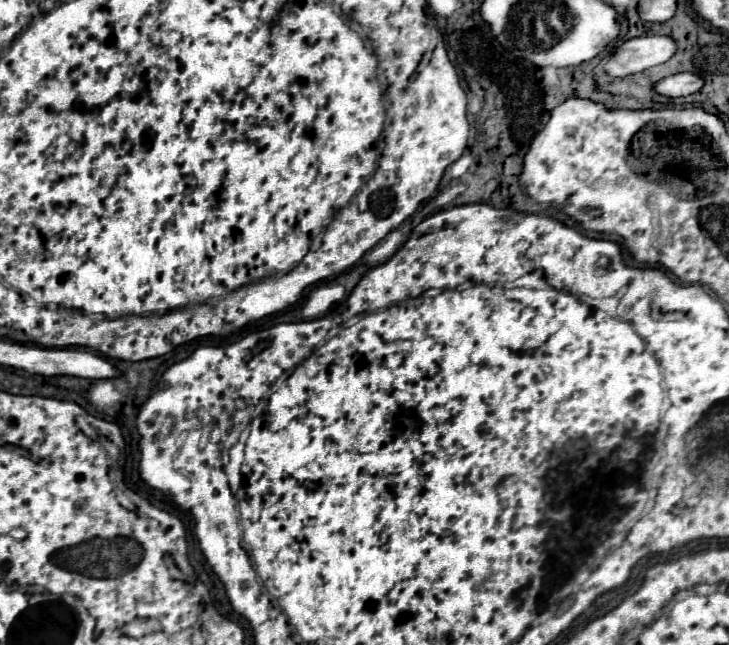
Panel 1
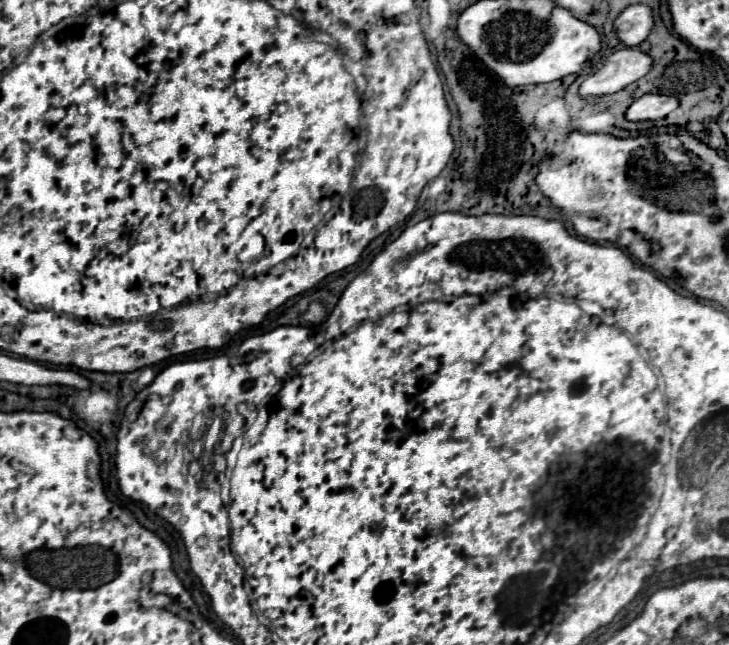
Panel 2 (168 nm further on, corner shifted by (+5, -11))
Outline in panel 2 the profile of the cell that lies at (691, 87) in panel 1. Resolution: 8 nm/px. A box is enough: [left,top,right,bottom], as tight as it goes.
[627,94,679,120]

